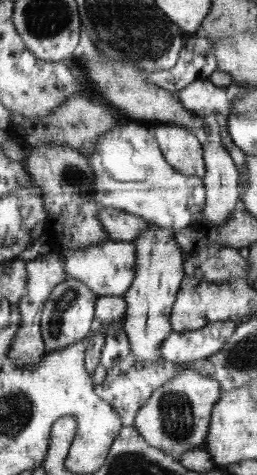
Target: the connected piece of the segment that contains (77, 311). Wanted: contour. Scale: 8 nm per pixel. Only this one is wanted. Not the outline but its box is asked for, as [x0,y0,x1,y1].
[41,278,98,351]

